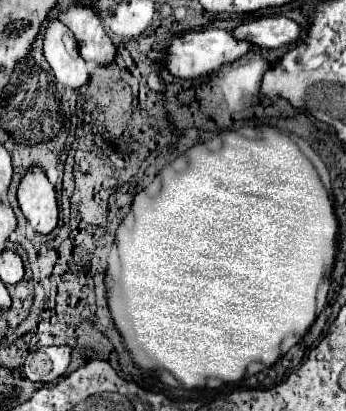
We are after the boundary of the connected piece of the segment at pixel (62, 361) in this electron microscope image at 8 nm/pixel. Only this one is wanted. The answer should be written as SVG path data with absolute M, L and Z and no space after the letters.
M41 347L25 361L23 373L29 381L53 383L67 371L69 359L69 347Z

